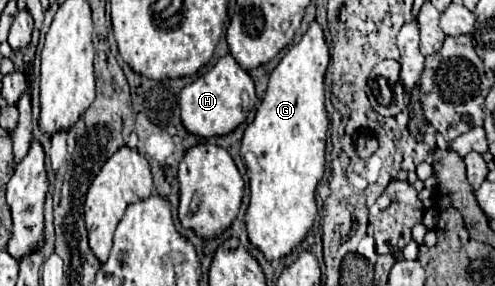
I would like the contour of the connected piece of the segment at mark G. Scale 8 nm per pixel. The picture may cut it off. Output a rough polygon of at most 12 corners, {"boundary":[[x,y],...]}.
{"boundary":[[313,21],[241,141],[267,261],[317,217],[329,49]]}

